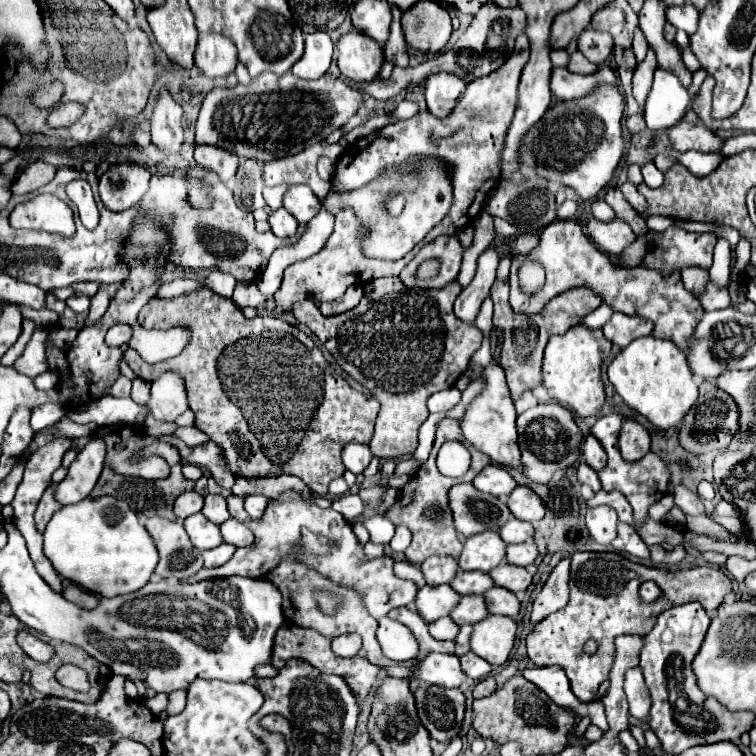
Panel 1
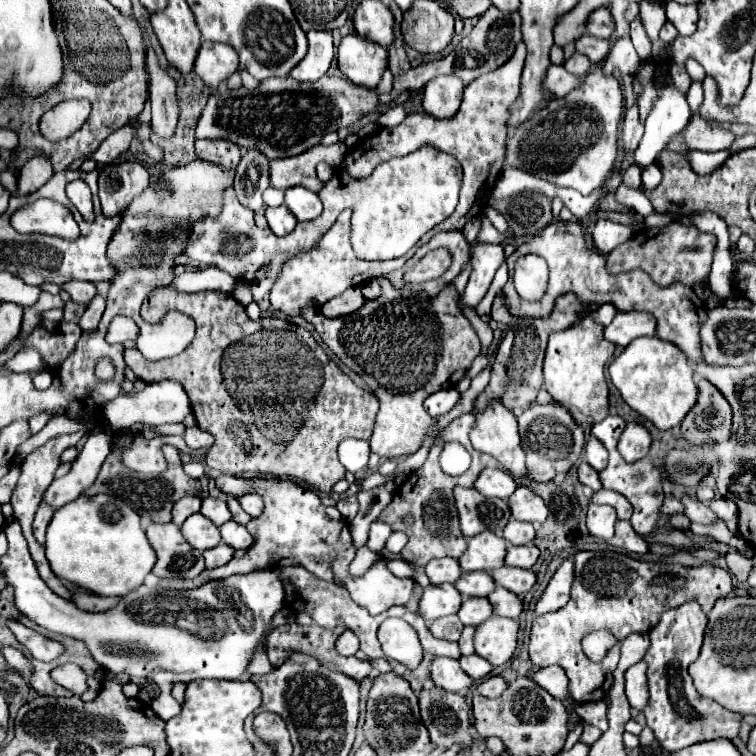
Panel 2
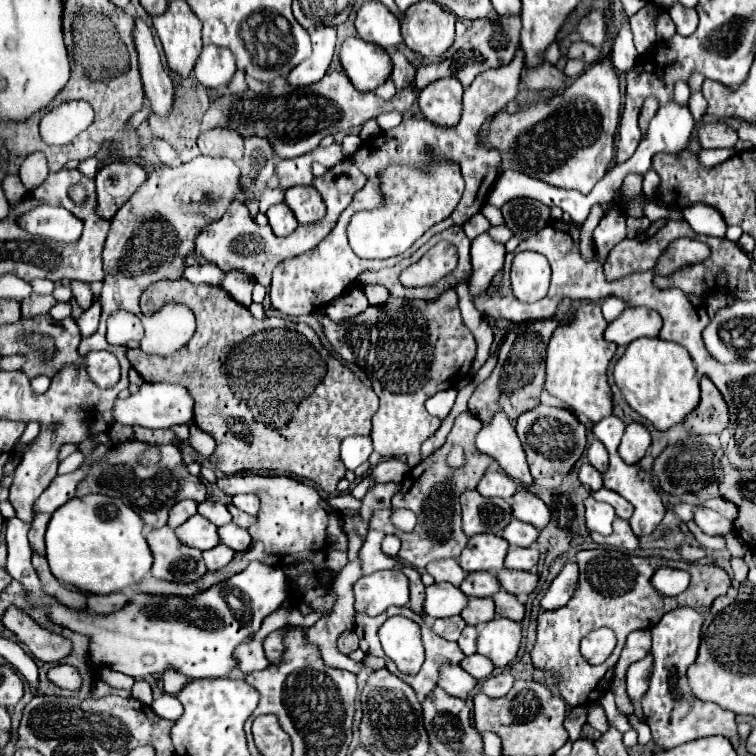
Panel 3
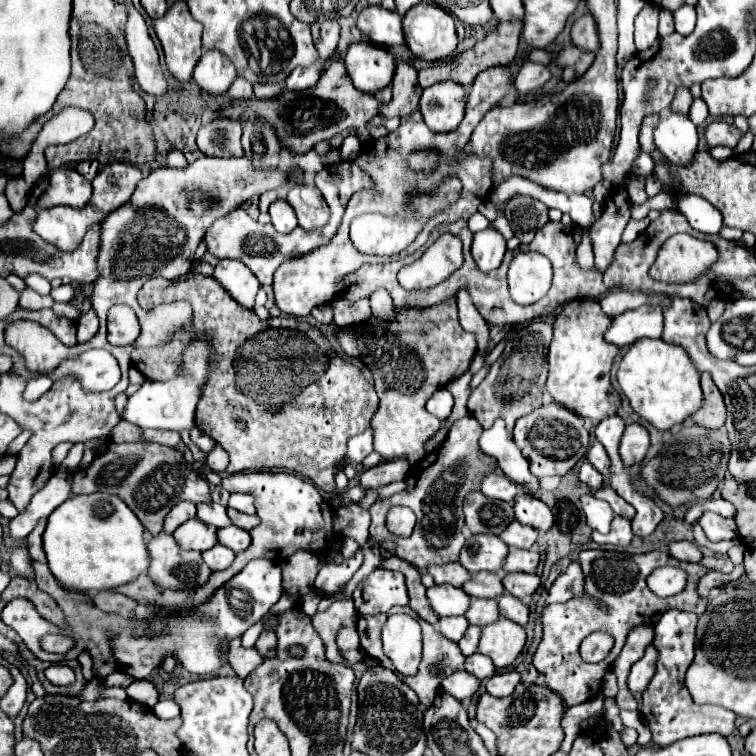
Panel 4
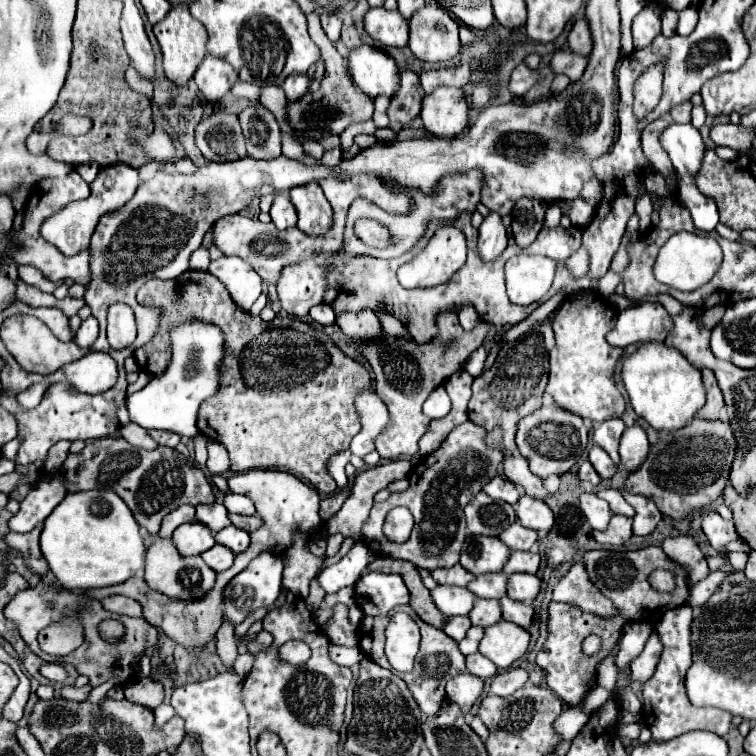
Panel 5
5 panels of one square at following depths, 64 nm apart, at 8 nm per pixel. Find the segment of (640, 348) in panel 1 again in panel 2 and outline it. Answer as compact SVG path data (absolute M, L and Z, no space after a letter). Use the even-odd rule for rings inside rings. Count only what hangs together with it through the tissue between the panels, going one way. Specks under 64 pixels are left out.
M656 336L632 340L622 354L612 360L608 372L622 400L632 410L648 418L658 430L670 430L678 426L698 398L698 388L692 378L694 372L688 366L684 352L680 352L680 348L676 348L672 342L660 340Z

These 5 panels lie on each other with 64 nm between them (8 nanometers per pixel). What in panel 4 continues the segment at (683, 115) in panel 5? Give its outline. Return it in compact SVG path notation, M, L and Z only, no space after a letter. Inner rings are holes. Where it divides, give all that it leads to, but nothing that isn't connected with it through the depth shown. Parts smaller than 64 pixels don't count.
M678 88L678 92L676 92L676 96L674 96L670 108L672 108L674 112L688 114L690 104L692 104L692 94L690 94L690 90L688 90L688 88Z

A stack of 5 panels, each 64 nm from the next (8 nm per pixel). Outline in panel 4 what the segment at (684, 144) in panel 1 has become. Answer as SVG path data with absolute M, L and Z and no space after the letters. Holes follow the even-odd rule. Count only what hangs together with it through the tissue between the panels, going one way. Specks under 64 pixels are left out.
M712 122L710 126L706 126L706 142L708 146L728 146L728 148L736 148L738 140L742 138L742 132L738 132L738 128L734 124L726 124L726 122Z

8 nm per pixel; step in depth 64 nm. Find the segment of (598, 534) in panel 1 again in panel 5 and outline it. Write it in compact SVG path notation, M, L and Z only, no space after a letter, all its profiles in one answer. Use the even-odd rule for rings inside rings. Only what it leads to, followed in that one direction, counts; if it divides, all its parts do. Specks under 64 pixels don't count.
M594 492L590 494L582 494L580 496L580 508L584 512L584 516L588 518L590 526L594 530L606 530L608 528L608 522L612 518L612 510L608 508L608 502L606 500L600 500Z

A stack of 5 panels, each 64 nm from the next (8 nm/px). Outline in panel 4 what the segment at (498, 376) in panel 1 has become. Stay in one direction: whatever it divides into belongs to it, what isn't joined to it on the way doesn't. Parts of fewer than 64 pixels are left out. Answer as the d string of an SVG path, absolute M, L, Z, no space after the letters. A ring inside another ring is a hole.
M496 420L492 428L484 430L478 442L484 454L498 460L498 466L512 482L528 488L530 492L538 490L538 478L528 470L528 460L522 456L520 448L516 448L516 442L510 436L504 420Z

